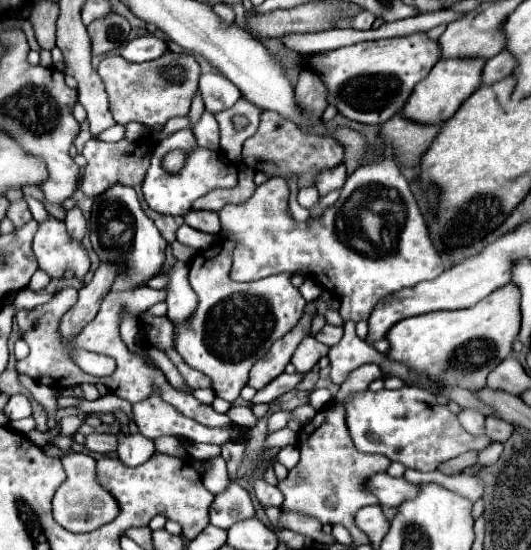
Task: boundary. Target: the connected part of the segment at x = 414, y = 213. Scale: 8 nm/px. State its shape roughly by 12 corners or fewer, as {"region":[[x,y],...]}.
{"region":[[393,159],[357,167],[317,221],[283,177],[219,211],[231,279],[309,273],[369,319],[443,273]]}

